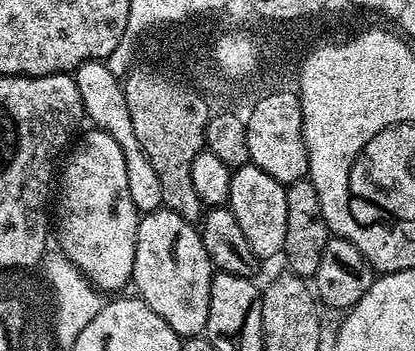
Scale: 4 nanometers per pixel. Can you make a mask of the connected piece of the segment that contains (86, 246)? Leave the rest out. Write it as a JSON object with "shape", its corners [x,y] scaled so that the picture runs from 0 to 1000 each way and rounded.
{"shape":[[[214,370],[195,413],[181,422],[154,447],[142,490],[147,550],[133,558],[133,695],[137,684],[142,715],[227,821],[253,838],[282,838],[320,795],[335,624],[325,575],[316,575],[306,541],[296,427],[287,427],[287,405],[277,405],[267,382],[241,370]]]}

